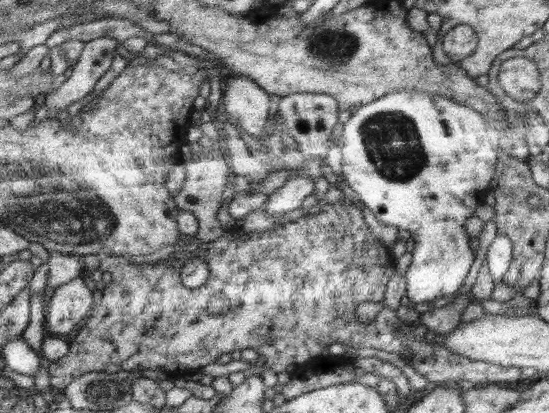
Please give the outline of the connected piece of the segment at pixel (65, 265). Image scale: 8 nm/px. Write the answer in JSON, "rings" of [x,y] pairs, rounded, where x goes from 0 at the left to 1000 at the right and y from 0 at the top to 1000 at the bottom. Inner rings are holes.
{"rings":[[[89,610],[87,644],[91,661],[78,707],[87,712],[86,717],[89,719],[95,702],[104,692],[120,688],[142,671],[153,639],[149,637],[149,625],[142,617]]]}

